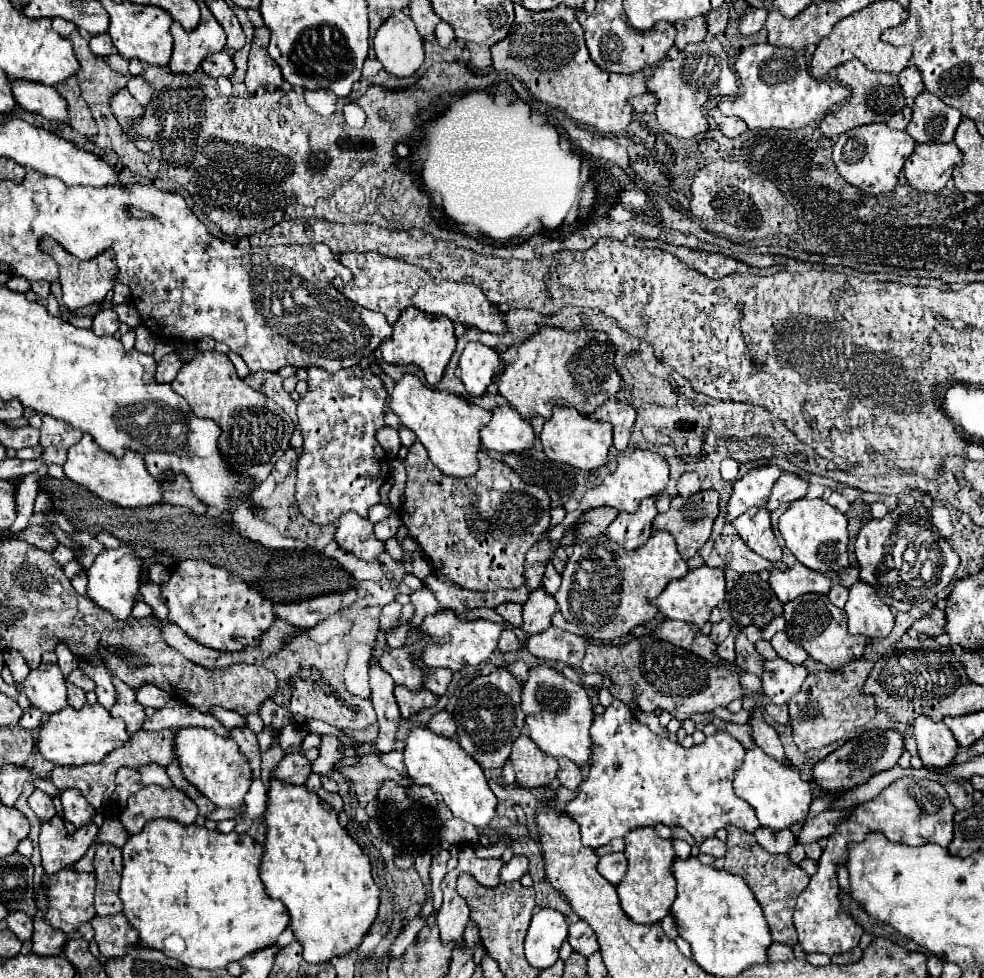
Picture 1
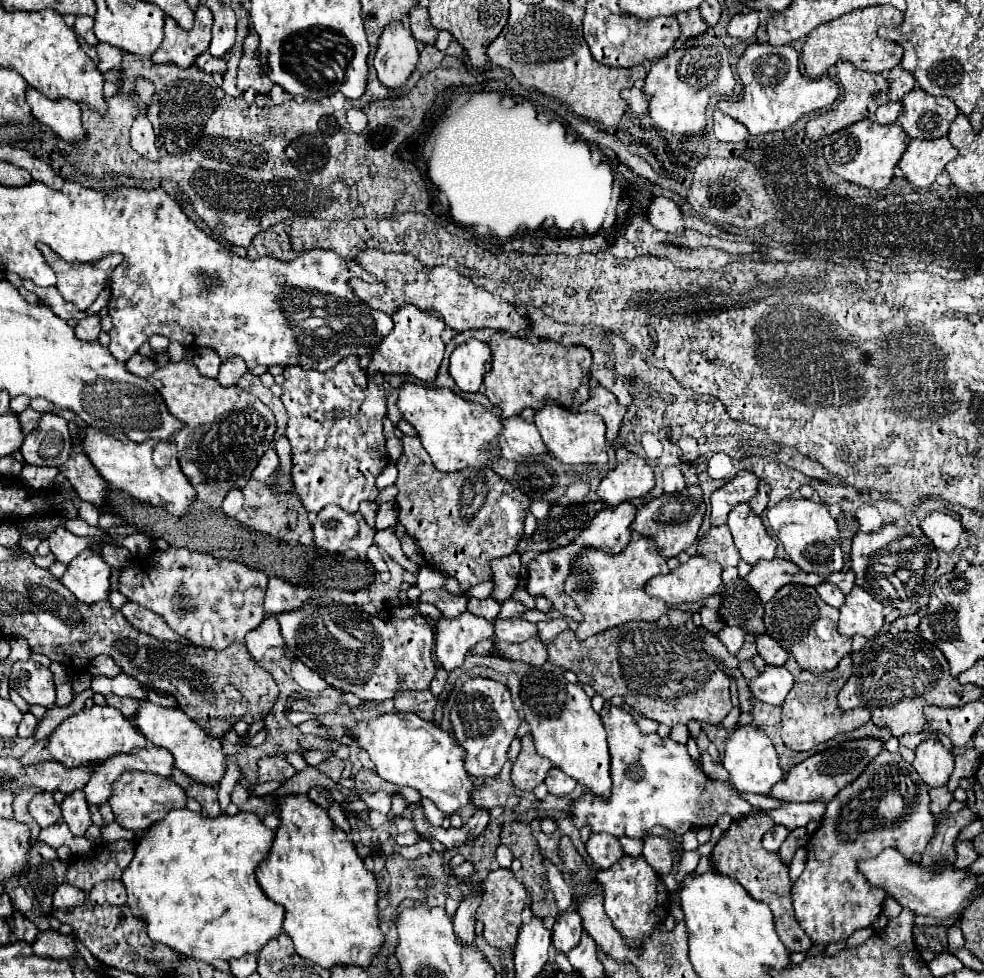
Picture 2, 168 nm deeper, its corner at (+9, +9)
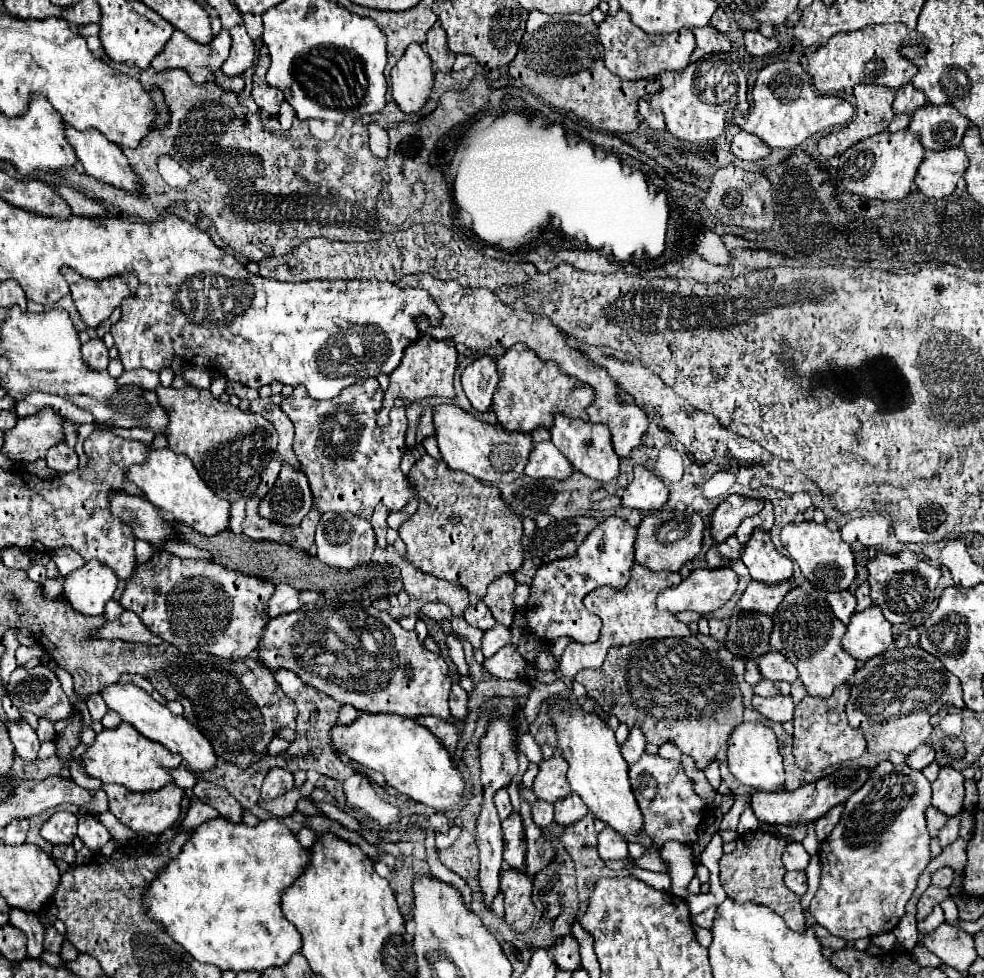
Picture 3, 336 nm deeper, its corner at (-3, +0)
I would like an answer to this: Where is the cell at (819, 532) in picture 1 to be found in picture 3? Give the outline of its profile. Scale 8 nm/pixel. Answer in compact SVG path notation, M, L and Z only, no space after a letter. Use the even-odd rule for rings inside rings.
M804 520L800 524L790 522L782 528L780 540L784 548L788 550L790 558L794 558L802 570L802 576L810 580L814 586L832 592L832 590L846 590L850 588L856 568L854 568L854 556L850 546L842 540L840 530L828 528L828 524L818 524L814 520Z

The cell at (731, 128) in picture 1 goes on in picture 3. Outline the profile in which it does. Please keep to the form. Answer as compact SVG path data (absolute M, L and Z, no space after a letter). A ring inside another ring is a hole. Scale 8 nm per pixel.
M740 130L732 138L732 154L742 160L760 160L770 154L770 148L764 146L764 142L760 142L760 138L756 138L754 134Z

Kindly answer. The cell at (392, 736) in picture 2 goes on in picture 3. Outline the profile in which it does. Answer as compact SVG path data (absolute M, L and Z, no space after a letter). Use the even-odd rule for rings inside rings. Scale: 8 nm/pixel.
M362 714L348 726L332 728L332 746L344 750L348 758L362 766L382 772L386 784L396 792L414 798L434 810L452 810L464 800L464 774L438 742L438 738L412 718L398 714Z

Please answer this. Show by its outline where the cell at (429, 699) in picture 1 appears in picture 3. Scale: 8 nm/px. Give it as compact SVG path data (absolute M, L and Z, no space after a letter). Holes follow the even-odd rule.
M420 716L420 718L416 718L416 722L426 726L428 730L432 730L432 734L440 738L444 748L450 754L454 754L454 748L456 748L456 742L458 742L458 726L456 726L456 722L448 722L448 720L436 718L436 716Z

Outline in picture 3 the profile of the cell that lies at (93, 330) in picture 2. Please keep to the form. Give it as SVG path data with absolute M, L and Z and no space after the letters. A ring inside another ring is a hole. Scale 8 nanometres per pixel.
M92 338L86 344L82 344L82 356L86 360L86 364L94 370L106 370L108 368L108 348L102 342L102 338Z

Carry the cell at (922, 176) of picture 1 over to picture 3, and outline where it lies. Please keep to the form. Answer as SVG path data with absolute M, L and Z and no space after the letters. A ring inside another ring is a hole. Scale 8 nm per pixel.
M962 146L942 152L928 152L918 168L914 182L928 198L946 198L954 192L966 168L968 156Z

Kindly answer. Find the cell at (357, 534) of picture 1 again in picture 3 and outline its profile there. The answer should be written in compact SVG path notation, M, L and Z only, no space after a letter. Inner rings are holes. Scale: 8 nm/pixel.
M326 512L322 514L318 526L316 526L316 546L318 546L318 560L332 566L332 568L344 568L350 570L358 564L370 562L374 548L376 548L376 536L368 520L356 518L354 514L336 514L336 512Z

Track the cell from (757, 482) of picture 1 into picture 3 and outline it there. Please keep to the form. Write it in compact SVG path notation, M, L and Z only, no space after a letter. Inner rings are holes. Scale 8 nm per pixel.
M738 494L728 496L724 502L718 504L718 508L712 514L712 538L716 542L724 542L728 536L736 532L736 528L742 524L746 516L758 514L764 508L764 502L756 498L744 498Z

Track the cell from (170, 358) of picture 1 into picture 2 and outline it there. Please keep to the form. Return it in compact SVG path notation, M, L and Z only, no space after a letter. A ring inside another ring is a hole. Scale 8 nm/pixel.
M134 355L126 361L126 369L138 377L150 377L150 373L156 369L156 363L150 361L148 357L142 355Z

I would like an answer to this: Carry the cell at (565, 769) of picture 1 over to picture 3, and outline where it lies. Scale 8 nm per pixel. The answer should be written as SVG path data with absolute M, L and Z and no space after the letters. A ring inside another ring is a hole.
M574 792L568 794L566 798L560 798L554 806L556 806L554 820L556 820L558 824L562 824L562 826L572 824L572 822L584 818L586 812L588 812L588 806L586 806L586 804L582 802L582 798L580 798L578 794L574 794Z

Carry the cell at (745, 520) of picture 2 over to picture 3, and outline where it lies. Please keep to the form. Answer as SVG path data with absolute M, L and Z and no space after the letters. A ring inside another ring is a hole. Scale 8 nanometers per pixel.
M756 528L742 552L742 562L748 566L752 580L776 584L792 578L792 562L784 554L780 554L770 538L770 532L764 528Z

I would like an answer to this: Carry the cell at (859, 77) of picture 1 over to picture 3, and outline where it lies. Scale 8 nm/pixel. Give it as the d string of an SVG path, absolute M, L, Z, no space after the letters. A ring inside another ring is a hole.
M856 84L854 86L854 98L856 98L856 112L854 112L854 118L840 130L836 132L830 132L826 136L822 136L818 140L818 150L824 158L830 158L830 156L838 156L842 154L846 148L850 148L854 142L860 142L868 136L874 136L878 132L884 132L888 128L888 124L892 122L894 118L894 112L892 112L892 102L894 102L894 92L886 86L876 86L876 84Z

